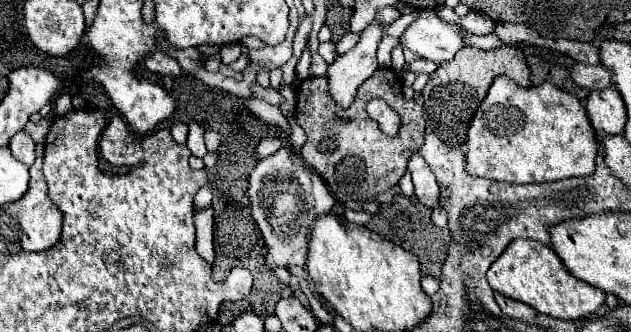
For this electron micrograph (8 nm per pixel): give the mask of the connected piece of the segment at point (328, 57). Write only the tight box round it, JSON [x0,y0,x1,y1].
[318,41,338,63]

